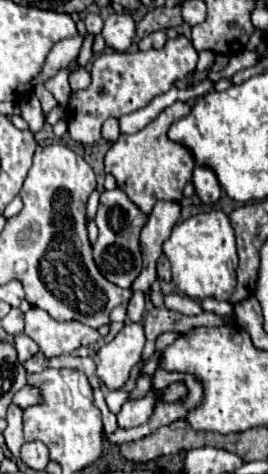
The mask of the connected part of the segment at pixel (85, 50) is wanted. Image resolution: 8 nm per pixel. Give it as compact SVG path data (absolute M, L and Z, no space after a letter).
M89 33L87 35L87 39L83 41L83 47L81 47L81 53L79 53L79 61L77 61L77 65L79 67L85 67L87 65L87 61L93 57L93 41L95 41L95 37Z

